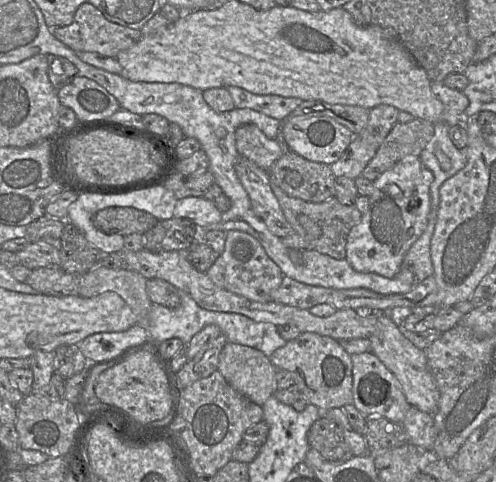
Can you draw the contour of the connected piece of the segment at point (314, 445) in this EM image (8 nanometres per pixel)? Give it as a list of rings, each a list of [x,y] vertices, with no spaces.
[[[322,415],[310,427],[307,439],[310,448],[330,463],[342,464],[354,457],[341,425]]]

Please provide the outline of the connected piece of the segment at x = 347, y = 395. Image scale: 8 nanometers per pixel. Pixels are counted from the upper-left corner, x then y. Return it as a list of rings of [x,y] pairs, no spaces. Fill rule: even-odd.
[[[303,332],[276,349],[270,361],[276,369],[291,372],[294,375],[294,384],[298,386],[308,404],[321,411],[343,408],[353,403],[351,355],[344,350],[339,341],[312,332]]]

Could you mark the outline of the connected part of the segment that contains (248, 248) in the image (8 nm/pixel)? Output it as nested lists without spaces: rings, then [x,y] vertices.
[[[239,230],[226,232],[224,251],[206,274],[218,287],[257,302],[271,301],[271,293],[281,285],[284,277],[259,241]]]

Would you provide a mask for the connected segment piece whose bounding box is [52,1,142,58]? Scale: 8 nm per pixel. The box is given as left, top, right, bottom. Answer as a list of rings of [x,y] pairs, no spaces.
[[[88,1],[78,7],[70,25],[58,27],[52,31],[59,41],[74,52],[93,52],[110,58],[116,58],[120,52],[132,47],[142,37],[140,30],[127,28],[107,20],[101,11]]]

